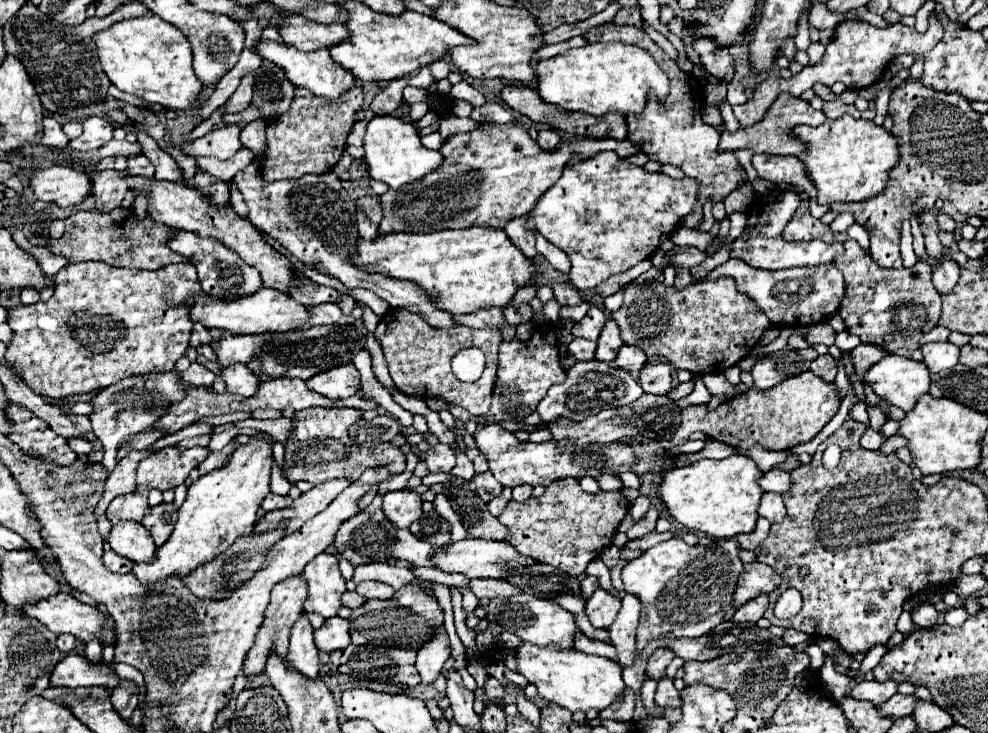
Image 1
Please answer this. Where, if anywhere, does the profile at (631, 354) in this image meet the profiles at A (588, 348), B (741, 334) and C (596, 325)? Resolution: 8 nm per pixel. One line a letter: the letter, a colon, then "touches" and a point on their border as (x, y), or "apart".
A: apart
B: touches (638, 347)
C: apart

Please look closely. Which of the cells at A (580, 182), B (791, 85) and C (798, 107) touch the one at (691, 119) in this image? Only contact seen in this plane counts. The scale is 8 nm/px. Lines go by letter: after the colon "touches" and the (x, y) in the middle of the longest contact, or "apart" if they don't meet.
A: touches (698, 196)
B: apart
C: touches (718, 145)

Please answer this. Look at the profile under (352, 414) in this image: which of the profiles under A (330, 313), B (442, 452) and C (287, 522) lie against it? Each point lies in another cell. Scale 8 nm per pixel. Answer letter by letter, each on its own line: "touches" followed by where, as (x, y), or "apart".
A: apart
B: apart
C: touches (333, 479)

